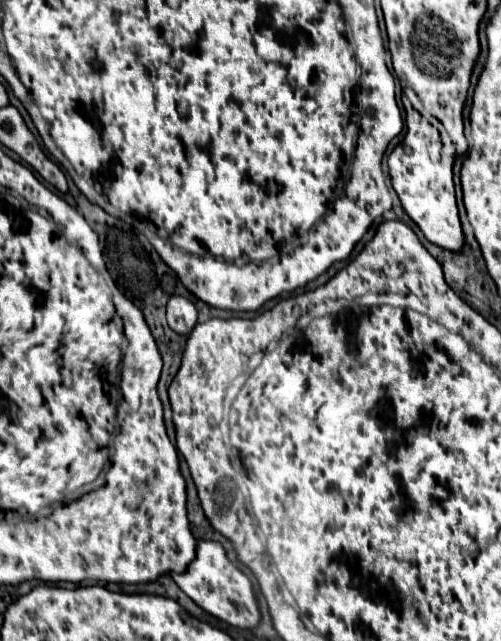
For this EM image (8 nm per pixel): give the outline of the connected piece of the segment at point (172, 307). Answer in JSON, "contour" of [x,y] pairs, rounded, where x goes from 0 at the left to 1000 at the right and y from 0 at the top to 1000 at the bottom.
{"contour":[[[343,462],[331,477],[335,509],[355,521],[379,521],[395,502],[395,487],[387,474],[367,462]]]}

